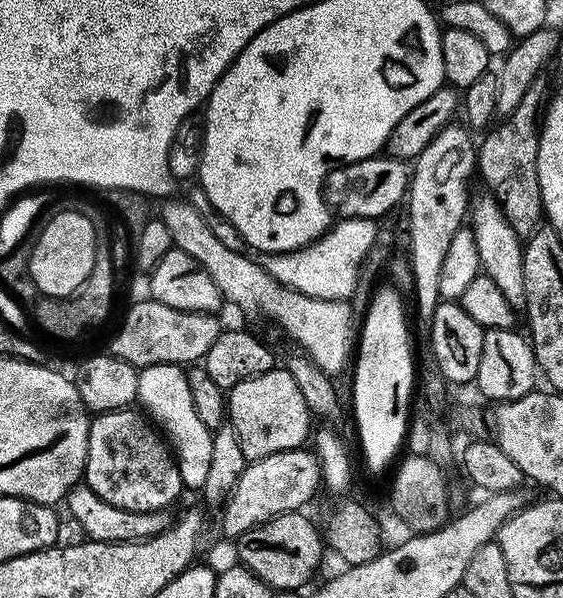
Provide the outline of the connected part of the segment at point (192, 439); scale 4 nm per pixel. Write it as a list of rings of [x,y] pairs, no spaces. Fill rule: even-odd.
[[[169,364],[142,367],[139,370],[137,402],[149,415],[150,421],[165,435],[175,455],[175,463],[184,487],[188,491],[202,491],[205,480],[209,476],[213,456],[213,440],[211,439],[213,431],[205,428],[205,424],[201,424],[201,416],[197,416],[193,404],[193,392],[189,392],[187,370],[184,367]]]

